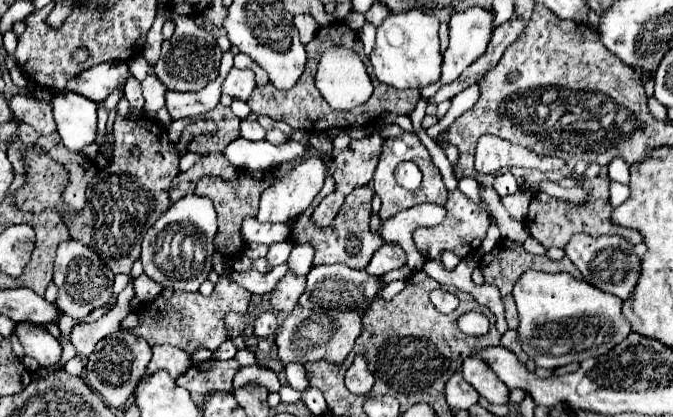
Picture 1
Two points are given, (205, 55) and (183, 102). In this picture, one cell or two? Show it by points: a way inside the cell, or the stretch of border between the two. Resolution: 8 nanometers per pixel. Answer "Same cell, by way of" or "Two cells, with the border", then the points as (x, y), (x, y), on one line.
Two cells, with the border (168, 90), (195, 92), (204, 89), (219, 76), (222, 53)

